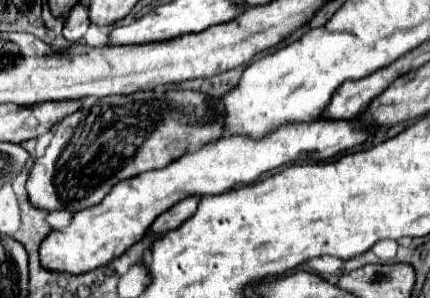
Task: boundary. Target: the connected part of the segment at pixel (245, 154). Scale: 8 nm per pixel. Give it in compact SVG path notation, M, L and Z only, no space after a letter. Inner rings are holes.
M317 119L313 123L285 125L277 133L269 133L265 141L249 141L247 137L221 137L201 149L187 151L177 161L171 161L163 169L145 171L137 177L123 179L111 193L97 205L81 209L73 215L71 223L63 229L51 231L39 245L41 267L47 271L59 271L69 275L83 275L99 267L109 265L121 257L133 243L141 241L153 221L171 209L187 195L215 195L229 191L233 185L253 183L265 171L277 169L295 161L323 163L339 151L351 149L369 139L361 129L359 119L351 121L327 121Z

